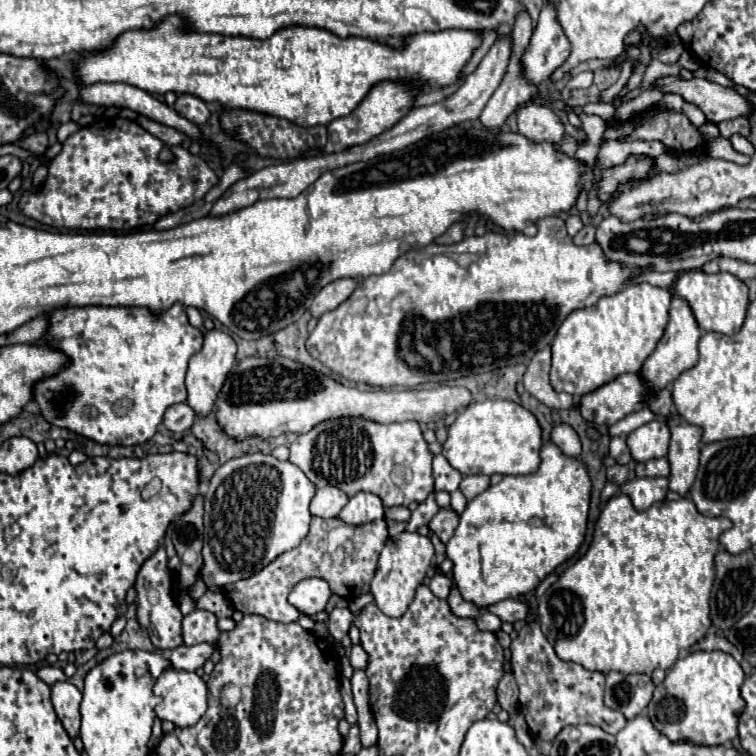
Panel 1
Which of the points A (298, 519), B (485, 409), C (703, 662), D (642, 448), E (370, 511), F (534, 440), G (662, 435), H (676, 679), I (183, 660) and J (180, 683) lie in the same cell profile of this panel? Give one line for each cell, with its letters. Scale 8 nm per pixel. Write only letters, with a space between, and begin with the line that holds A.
A
B F
C H
D G
E
I
J

